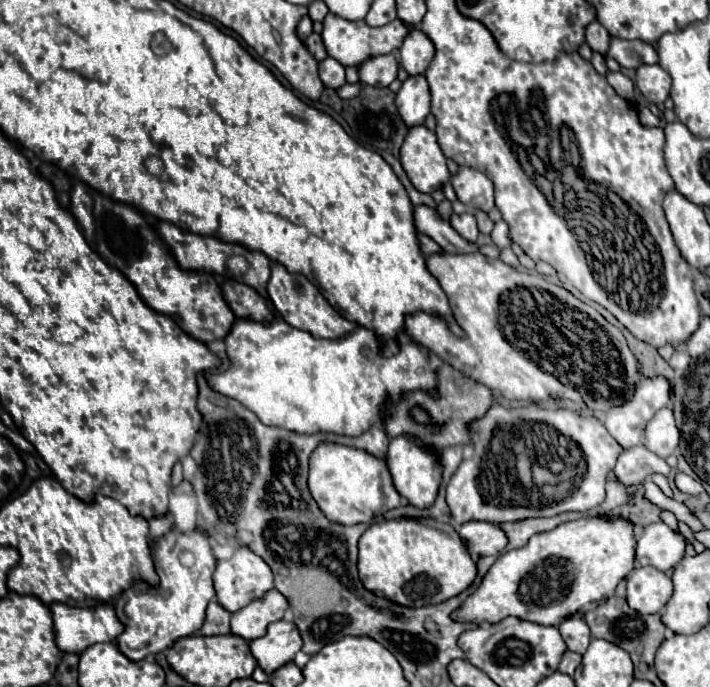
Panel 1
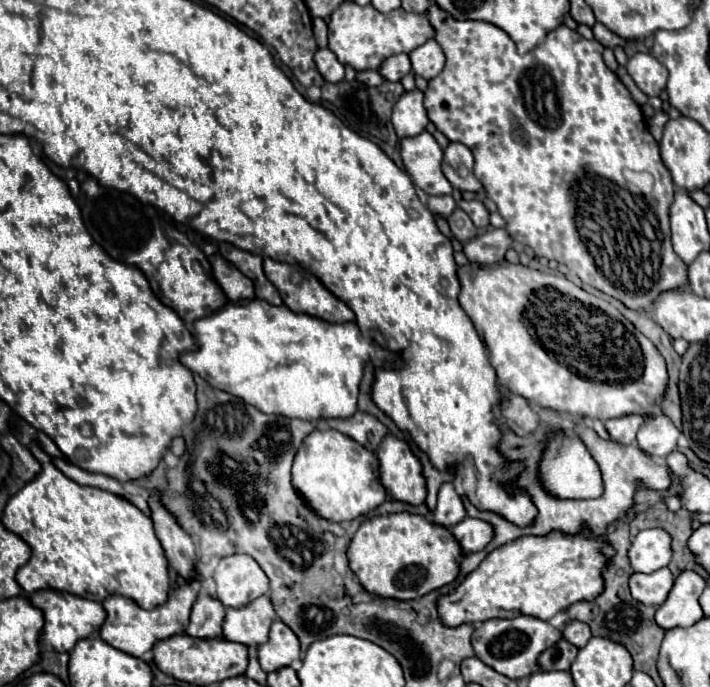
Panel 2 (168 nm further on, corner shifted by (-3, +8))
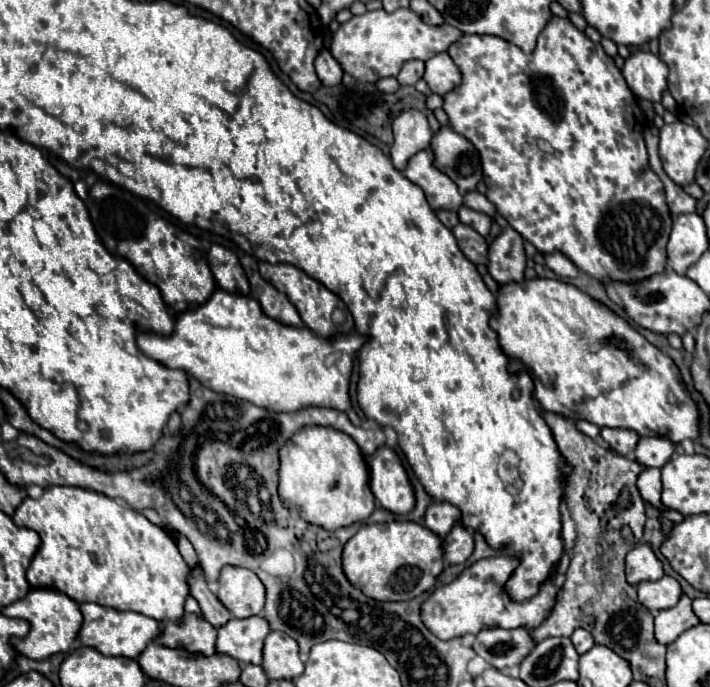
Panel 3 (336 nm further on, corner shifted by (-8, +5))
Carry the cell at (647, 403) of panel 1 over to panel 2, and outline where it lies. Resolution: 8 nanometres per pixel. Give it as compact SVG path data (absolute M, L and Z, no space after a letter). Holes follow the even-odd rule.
M627 415L623 419L609 419L605 421L605 429L609 431L611 439L623 445L629 445L635 441L635 435L645 419L639 415Z

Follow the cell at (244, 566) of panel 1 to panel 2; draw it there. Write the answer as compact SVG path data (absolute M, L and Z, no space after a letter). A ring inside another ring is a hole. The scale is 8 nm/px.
M249 555L223 557L213 573L213 581L217 585L217 599L233 609L243 609L269 591L265 571Z

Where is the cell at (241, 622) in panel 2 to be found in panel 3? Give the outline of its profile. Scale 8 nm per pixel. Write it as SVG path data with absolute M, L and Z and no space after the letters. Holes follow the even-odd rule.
M264 616L230 618L218 628L216 652L236 658L240 664L262 664L264 638L270 634Z

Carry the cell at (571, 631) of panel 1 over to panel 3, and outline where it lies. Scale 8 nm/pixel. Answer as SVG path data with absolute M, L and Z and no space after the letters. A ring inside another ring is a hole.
M578 628L578 630L572 634L570 640L572 640L574 648L578 650L578 654L584 654L584 652L588 652L588 650L594 646L592 634L588 634L588 630L582 630L582 628Z

